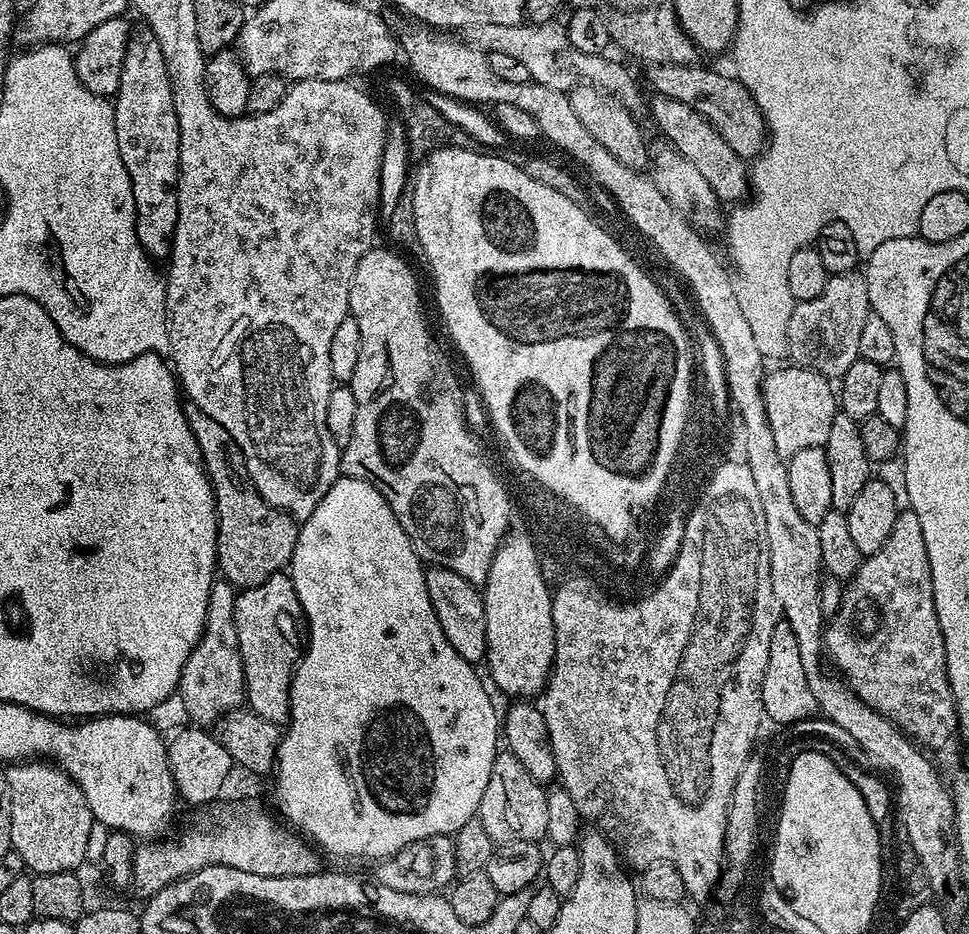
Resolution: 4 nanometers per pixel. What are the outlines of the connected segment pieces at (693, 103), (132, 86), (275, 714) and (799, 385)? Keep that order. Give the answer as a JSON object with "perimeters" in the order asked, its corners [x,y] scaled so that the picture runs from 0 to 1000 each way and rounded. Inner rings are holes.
{"perimeters":[[[[678,69],[672,70],[669,86],[676,100],[696,105],[706,112],[720,118],[737,135],[747,152],[767,171],[777,171],[792,153],[792,137],[782,111],[759,81],[745,79],[723,70]]],[[[137,33],[132,41],[126,84],[118,104],[118,139],[122,143],[122,165],[126,165],[126,178],[130,178],[130,186],[134,186],[134,199],[138,203],[142,259],[154,275],[172,276],[178,272],[178,256],[184,242],[182,200],[186,190],[186,145],[184,126],[180,122],[180,101],[175,96],[175,79],[171,75],[167,54],[157,33],[148,33]]],[[[293,612],[275,619],[270,627],[251,631],[244,639],[241,670],[250,700],[254,754],[265,767],[286,777],[297,774],[297,741],[301,738],[301,721],[312,701],[312,672],[301,660],[310,658],[303,623]]],[[[812,393],[794,397],[788,405],[791,448],[799,465],[801,484],[810,490],[824,486],[824,482],[849,478],[865,440],[865,424],[856,404],[835,394]]]]}

